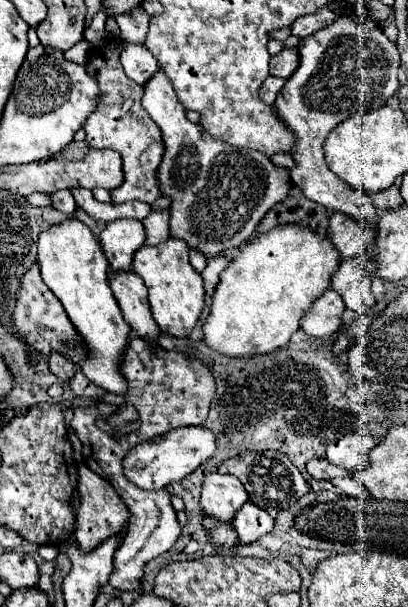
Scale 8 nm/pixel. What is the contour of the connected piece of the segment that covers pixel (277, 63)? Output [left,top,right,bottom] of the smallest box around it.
[271,47,299,79]

